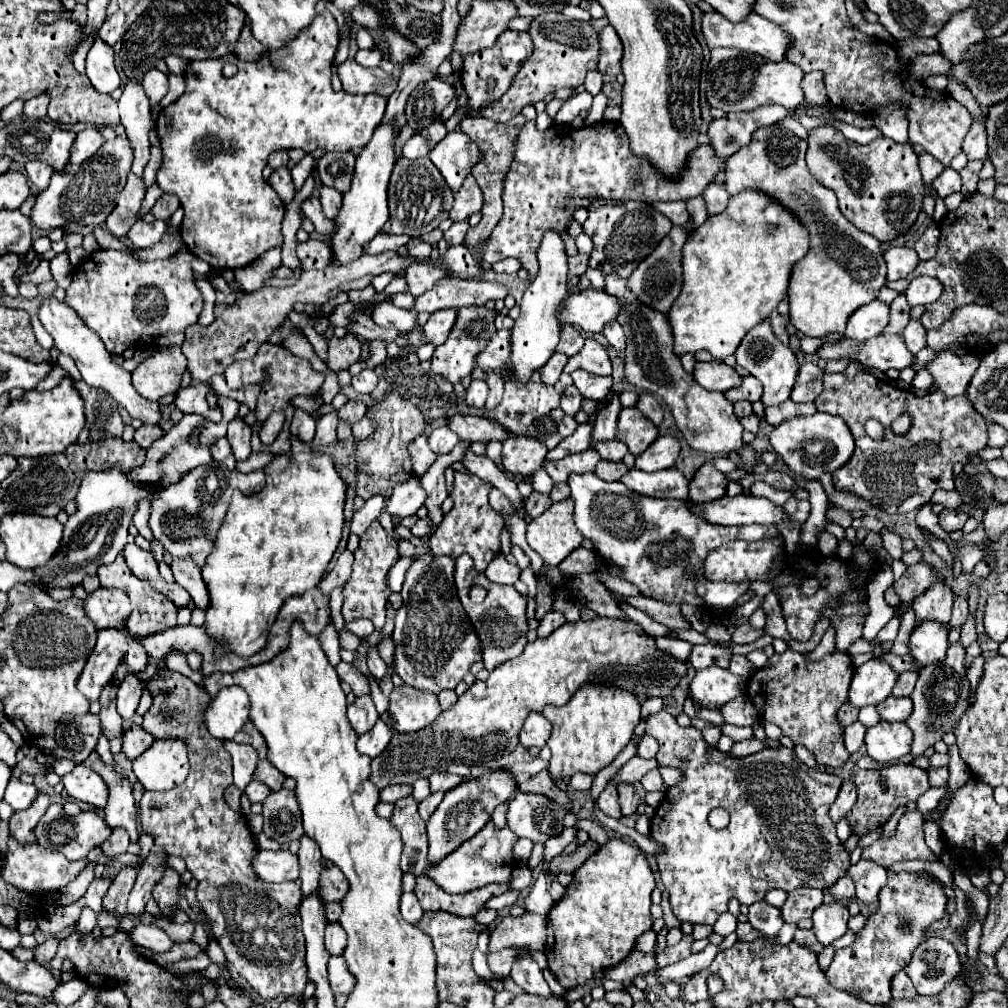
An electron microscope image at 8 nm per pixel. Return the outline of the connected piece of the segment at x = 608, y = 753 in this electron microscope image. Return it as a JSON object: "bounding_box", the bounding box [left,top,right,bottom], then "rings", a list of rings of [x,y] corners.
{"bounding_box":[543,685,641,781],"rings":[[[587,685],[577,691],[573,699],[563,707],[547,705],[543,715],[553,725],[553,735],[547,741],[553,757],[547,771],[553,781],[565,781],[571,779],[575,773],[597,775],[627,747],[633,729],[641,719],[641,703],[629,691]]]}

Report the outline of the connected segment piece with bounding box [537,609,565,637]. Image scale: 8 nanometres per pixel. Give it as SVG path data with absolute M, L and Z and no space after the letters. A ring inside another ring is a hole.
M549 611L543 619L541 619L541 625L539 625L539 637L547 637L547 635L551 635L557 627L561 627L561 625L565 625L565 617L563 617L563 613L561 611Z

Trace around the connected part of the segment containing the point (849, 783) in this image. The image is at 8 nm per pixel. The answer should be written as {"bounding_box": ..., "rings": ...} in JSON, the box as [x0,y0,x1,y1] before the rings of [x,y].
{"bounding_box":[829,779,857,823],"rings":[[[845,779],[843,785],[841,785],[841,791],[839,791],[837,799],[835,799],[835,803],[831,805],[831,811],[829,811],[831,819],[837,823],[843,815],[847,815],[851,811],[851,807],[855,805],[855,801],[857,801],[855,783],[853,783],[853,779]]]}

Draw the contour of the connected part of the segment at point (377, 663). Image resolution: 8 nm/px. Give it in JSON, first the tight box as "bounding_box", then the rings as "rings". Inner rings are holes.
{"bounding_box":[367,649,387,681],"rings":[[[375,649],[369,651],[367,663],[369,663],[369,671],[371,671],[371,675],[373,675],[377,681],[385,677],[385,673],[387,673],[387,665],[385,665],[385,661],[379,657],[379,653],[377,653]]]}

